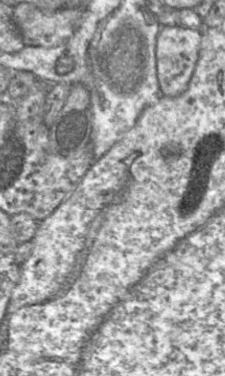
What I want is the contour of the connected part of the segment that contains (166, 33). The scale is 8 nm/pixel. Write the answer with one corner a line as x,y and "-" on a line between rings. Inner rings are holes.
161,26
156,41
156,60
162,96
177,97
187,89
199,57
203,31

